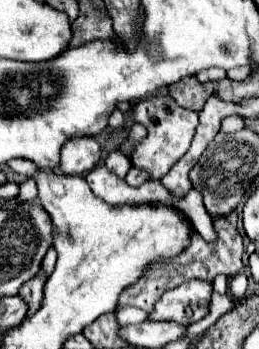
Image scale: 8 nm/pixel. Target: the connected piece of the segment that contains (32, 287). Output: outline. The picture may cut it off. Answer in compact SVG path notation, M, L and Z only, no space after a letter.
M40 268L40 272L38 272L34 278L30 278L26 284L22 284L22 288L20 288L20 296L22 296L22 298L28 302L28 306L30 306L28 316L40 306L44 282L46 282L46 274L44 274L44 270Z

